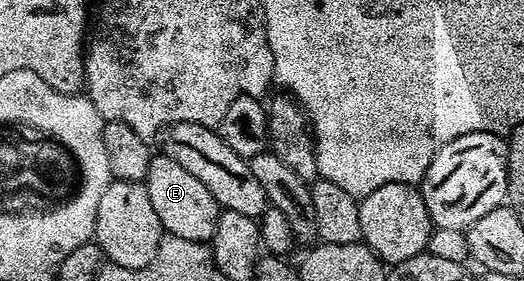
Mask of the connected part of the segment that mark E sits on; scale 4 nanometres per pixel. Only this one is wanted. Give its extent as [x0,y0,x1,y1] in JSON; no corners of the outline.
[144,152,220,243]

